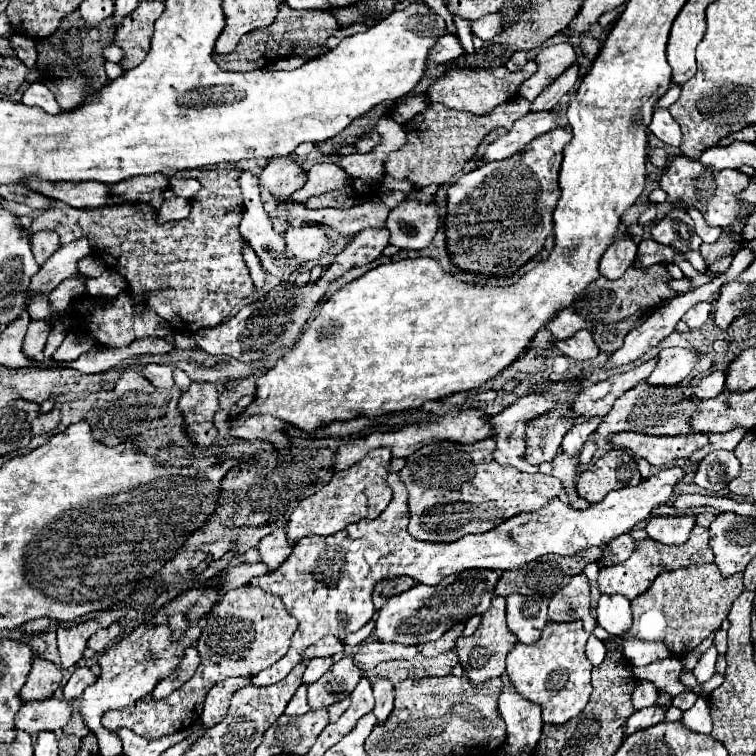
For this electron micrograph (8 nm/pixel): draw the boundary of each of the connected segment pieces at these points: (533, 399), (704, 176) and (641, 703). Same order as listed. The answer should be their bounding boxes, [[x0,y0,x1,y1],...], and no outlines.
[[493,392,559,474],[661,156,749,228],[633,680,659,710]]

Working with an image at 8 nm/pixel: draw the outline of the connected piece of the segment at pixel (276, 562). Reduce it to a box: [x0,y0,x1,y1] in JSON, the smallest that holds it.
[259,528,295,570]

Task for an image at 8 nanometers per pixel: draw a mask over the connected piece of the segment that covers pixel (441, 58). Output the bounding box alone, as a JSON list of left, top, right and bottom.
[429,34,463,64]

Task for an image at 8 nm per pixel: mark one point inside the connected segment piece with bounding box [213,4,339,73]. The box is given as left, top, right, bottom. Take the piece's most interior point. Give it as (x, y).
(297, 30)

